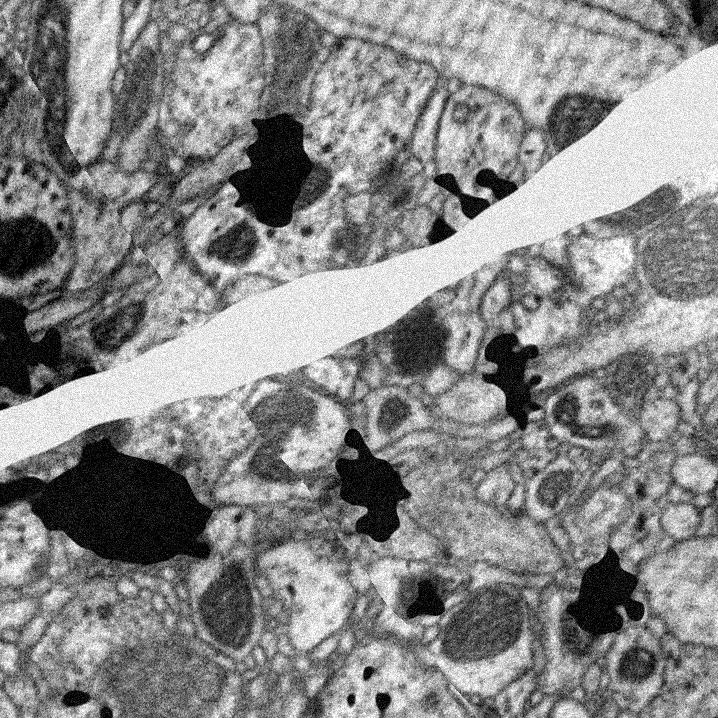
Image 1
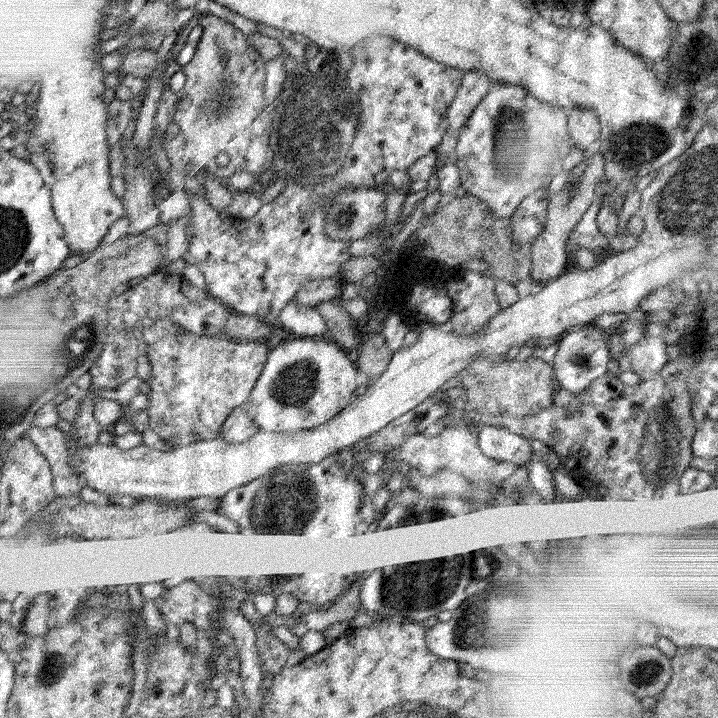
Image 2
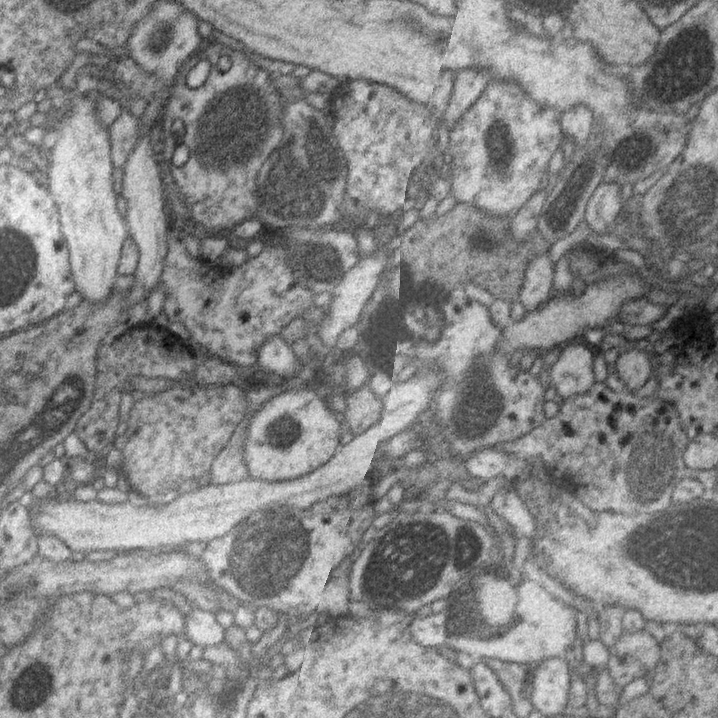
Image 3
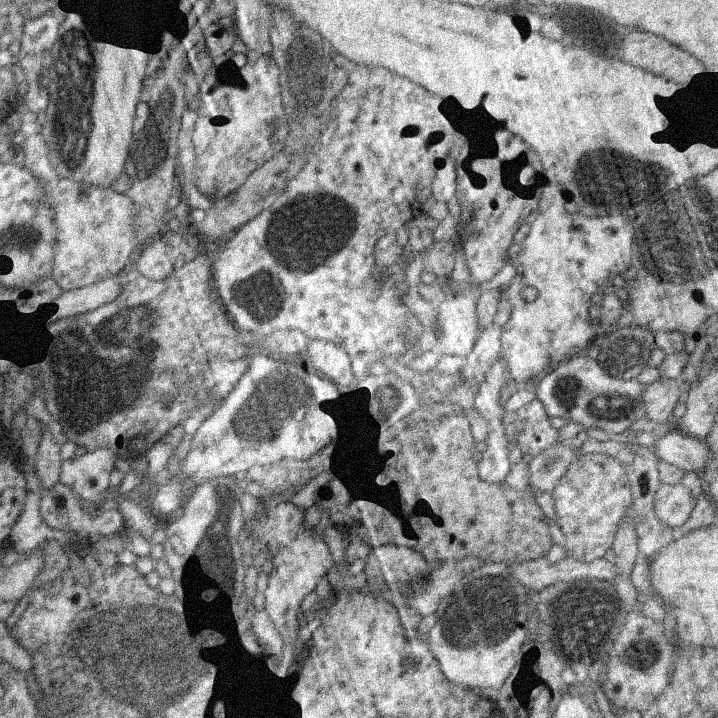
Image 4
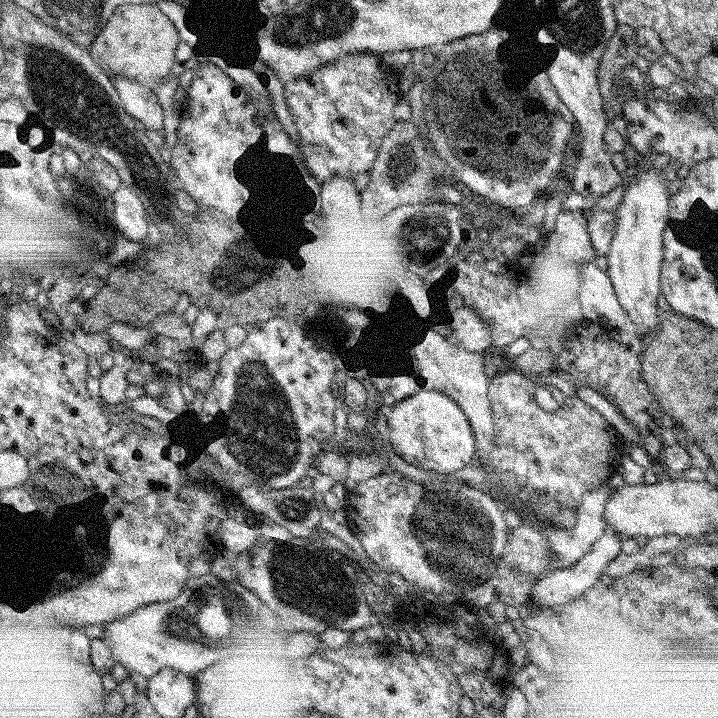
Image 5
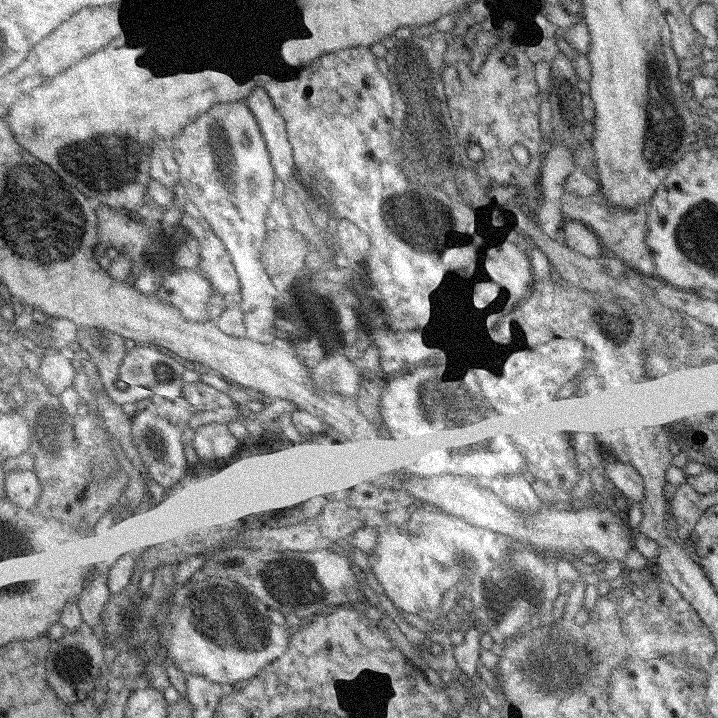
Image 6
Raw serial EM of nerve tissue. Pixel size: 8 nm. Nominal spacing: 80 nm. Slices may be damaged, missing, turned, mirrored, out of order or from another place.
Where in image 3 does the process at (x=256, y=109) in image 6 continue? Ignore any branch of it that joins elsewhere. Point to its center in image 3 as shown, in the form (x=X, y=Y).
(x=469, y=85)

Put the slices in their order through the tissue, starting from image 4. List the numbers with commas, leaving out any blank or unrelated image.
4, 1, 6, 2, 3, 5

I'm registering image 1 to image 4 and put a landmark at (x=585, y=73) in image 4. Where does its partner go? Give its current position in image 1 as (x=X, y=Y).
(x=558, y=20)

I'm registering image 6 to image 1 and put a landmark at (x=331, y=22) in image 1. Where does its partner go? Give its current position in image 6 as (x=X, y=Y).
(x=374, y=30)

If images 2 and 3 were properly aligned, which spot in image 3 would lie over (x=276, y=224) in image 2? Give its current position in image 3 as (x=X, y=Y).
(x=259, y=270)

